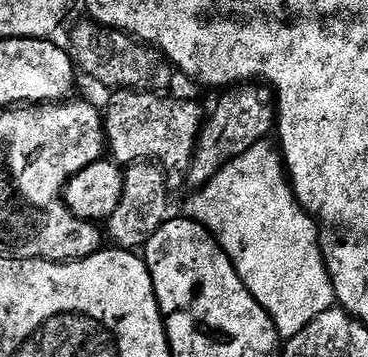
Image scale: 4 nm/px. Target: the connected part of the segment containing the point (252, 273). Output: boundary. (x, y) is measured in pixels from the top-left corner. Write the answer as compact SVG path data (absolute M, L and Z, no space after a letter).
M269 141L257 143L238 159L225 164L207 185L191 193L193 195L184 203L182 212L184 216L199 222L220 241L221 248L231 259L250 294L269 312L280 338L288 341L296 337L304 324L315 321L315 317L334 306L335 290L323 247L321 251L322 232L318 220L301 206L283 156L271 144Z

